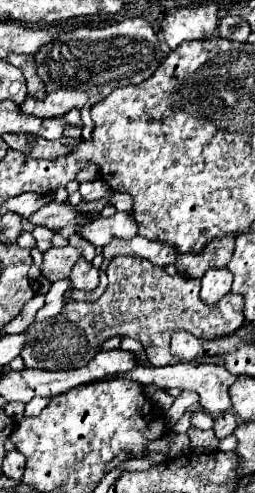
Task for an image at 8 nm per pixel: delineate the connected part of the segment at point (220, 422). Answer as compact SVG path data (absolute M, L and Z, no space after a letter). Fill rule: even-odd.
M221 413L215 417L215 425L213 425L213 431L217 435L217 439L225 439L229 435L233 435L237 427L237 417L235 413Z

